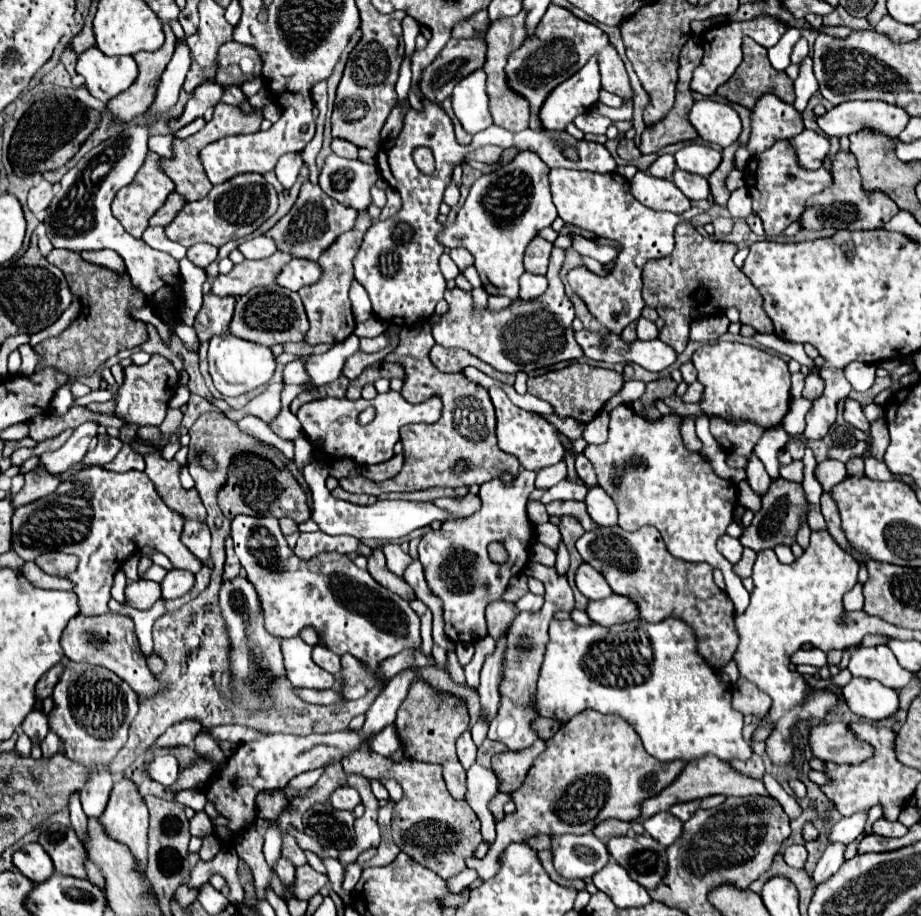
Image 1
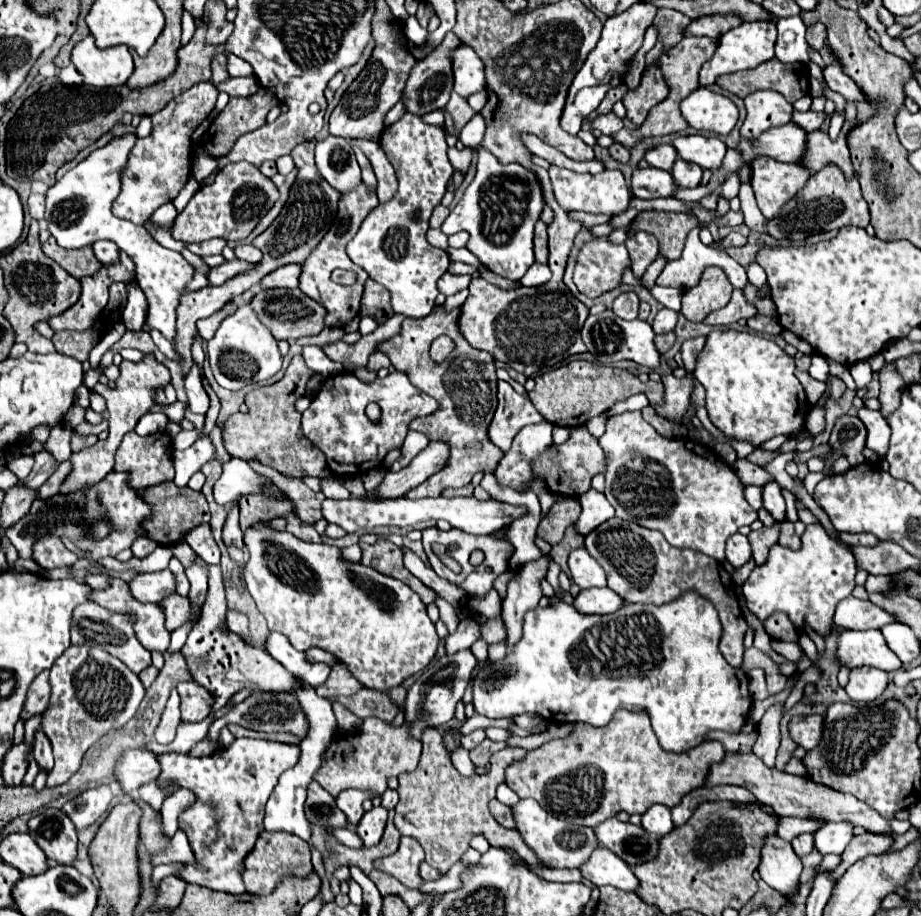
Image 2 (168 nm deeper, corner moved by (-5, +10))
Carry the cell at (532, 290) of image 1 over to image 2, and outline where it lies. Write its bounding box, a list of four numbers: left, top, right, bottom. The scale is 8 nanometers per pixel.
[521,262,551,286]

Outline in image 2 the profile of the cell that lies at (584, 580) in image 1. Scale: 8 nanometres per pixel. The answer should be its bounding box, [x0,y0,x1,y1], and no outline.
[569,548,605,588]

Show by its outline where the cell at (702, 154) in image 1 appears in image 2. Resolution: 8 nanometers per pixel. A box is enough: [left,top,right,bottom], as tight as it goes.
[673,134,727,170]

